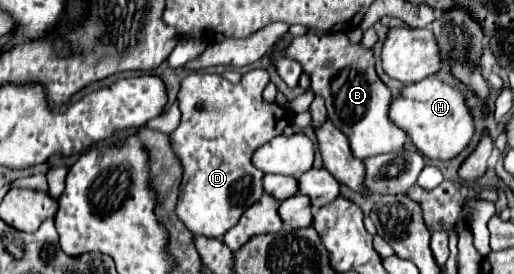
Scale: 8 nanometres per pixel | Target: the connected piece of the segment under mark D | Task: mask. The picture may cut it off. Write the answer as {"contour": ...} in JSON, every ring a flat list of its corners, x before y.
{"contour":[[263,69,247,71,235,85,207,73,189,73,181,83,179,107,183,117,169,139,183,167,175,215,193,235,223,237,263,195,263,173,249,159,257,147,281,135,289,124,283,107,263,103,261,91,267,83,269,73]]}

